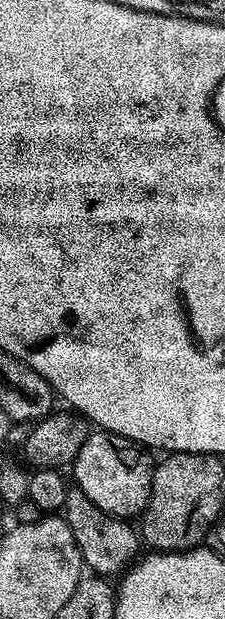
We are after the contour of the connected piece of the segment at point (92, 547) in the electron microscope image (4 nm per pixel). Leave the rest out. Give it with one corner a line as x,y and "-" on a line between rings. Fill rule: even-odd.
77,488
70,490
62,516
68,522
85,567
95,575
114,578
114,575
118,573
118,575
121,575
124,571
127,571
137,559
139,555
138,544
140,545
140,536
137,529
135,527
133,529
129,525
131,524
129,521
121,517
110,516
106,511
100,510
87,495
84,495

